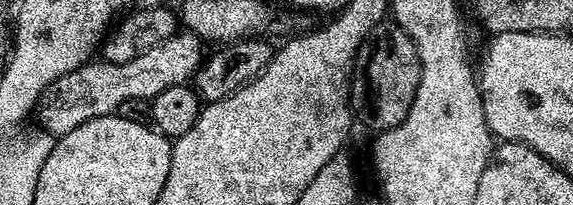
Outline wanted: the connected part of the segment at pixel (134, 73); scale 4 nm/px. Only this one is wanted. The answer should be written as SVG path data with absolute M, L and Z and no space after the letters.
M179 32L173 34L164 44L156 44L156 48L148 48L144 56L136 56L136 60L128 60L124 64L112 64L103 61L102 66L87 64L80 67L79 70L68 72L60 76L49 86L45 94L40 99L40 105L36 110L36 118L39 118L41 129L47 134L61 136L72 132L72 128L80 128L80 124L88 124L88 120L96 120L105 114L113 114L126 100L147 101L153 100L164 88L173 86L185 86L198 73L198 69L204 61L204 43L202 39L189 32Z

